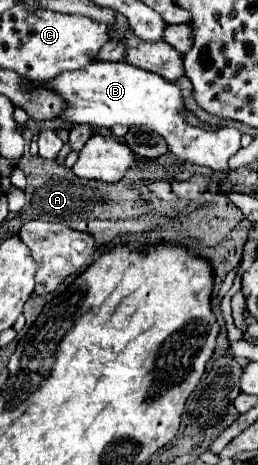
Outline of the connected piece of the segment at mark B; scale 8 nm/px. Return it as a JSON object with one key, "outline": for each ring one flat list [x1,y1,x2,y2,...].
{"outline":[[94,61,88,67,80,69,80,71,64,71,62,75,58,75,52,83,44,85,56,93,60,93,66,101,66,111,60,115,64,121,70,121,74,125,94,125,98,129,110,129,114,125,124,125,124,127,150,127,154,129,158,135,164,137,164,141,168,143,168,151,184,163,194,163,194,165,206,165,210,169,226,169,228,167,228,159,232,155,236,155,236,151,240,149,240,131,234,127,218,127,216,131,206,131,198,125,190,125,186,119,186,113,190,113,186,109,184,97,180,87,176,87,174,83,166,81,164,77,152,73,152,71,144,71,138,67,128,65,126,61,118,61,118,63,104,63,104,61]]}

